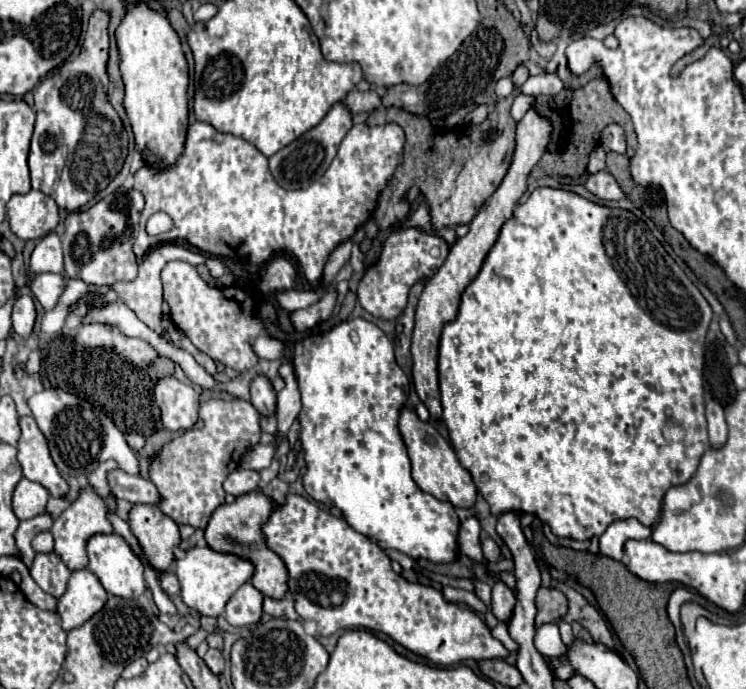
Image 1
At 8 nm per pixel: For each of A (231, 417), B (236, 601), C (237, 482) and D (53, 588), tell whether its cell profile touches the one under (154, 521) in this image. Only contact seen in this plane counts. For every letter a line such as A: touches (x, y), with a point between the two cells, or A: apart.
A: touches (166, 515)
B: apart
C: apart
D: apart

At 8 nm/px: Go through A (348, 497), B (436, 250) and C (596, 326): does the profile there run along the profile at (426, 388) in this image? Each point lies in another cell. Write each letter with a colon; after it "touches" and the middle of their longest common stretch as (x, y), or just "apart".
A: touches (411, 381)
B: touches (441, 264)
C: touches (458, 311)

